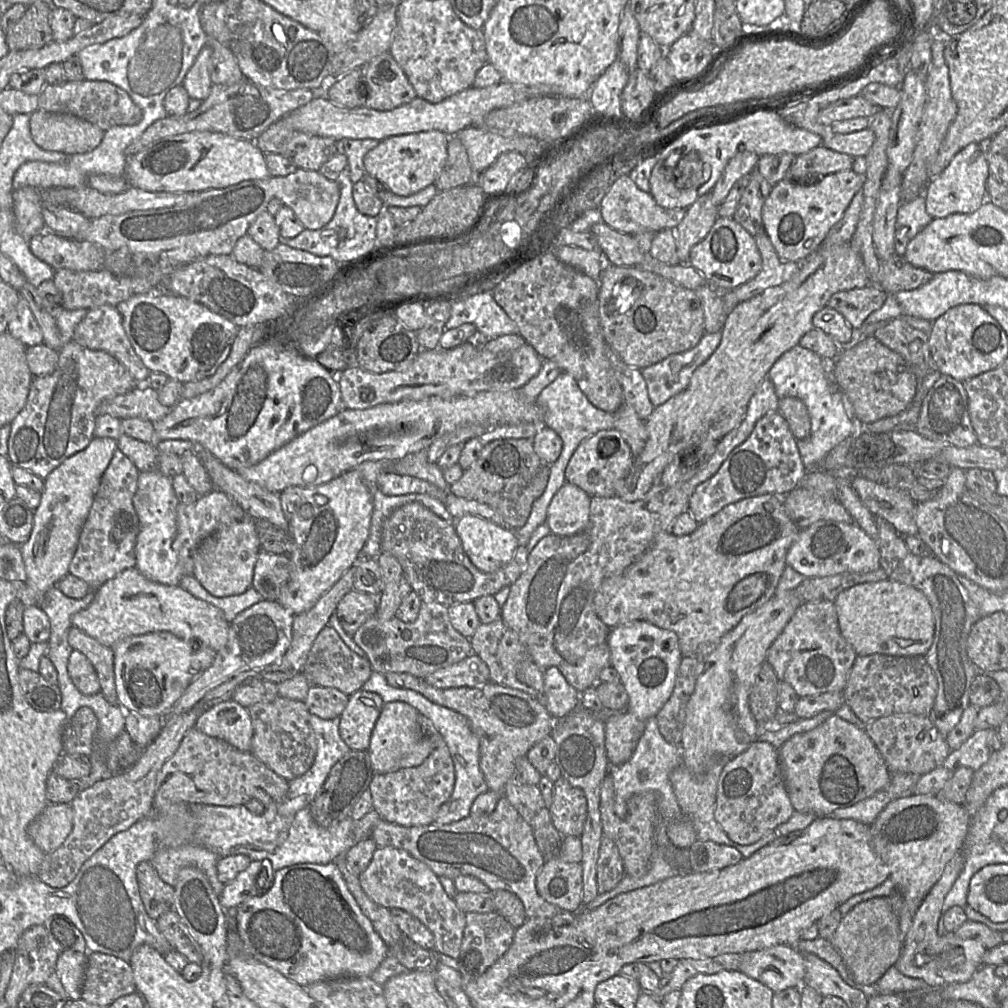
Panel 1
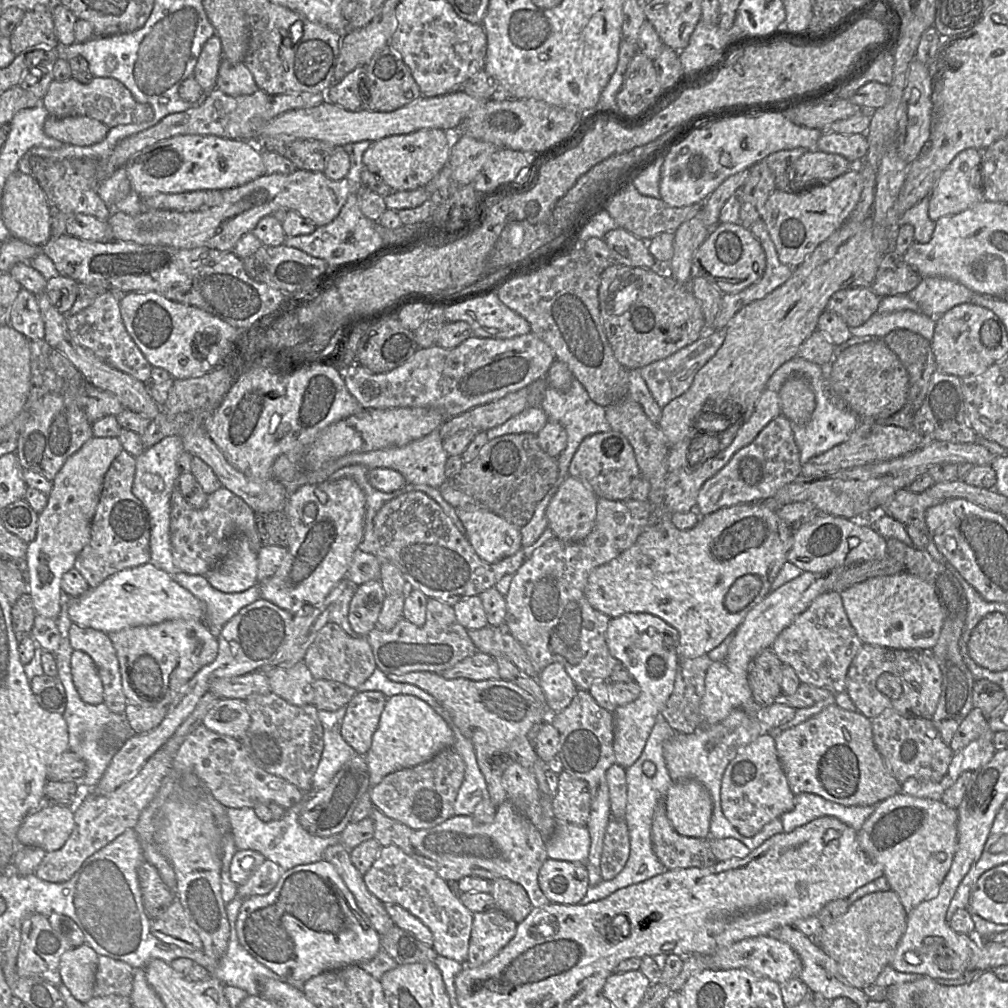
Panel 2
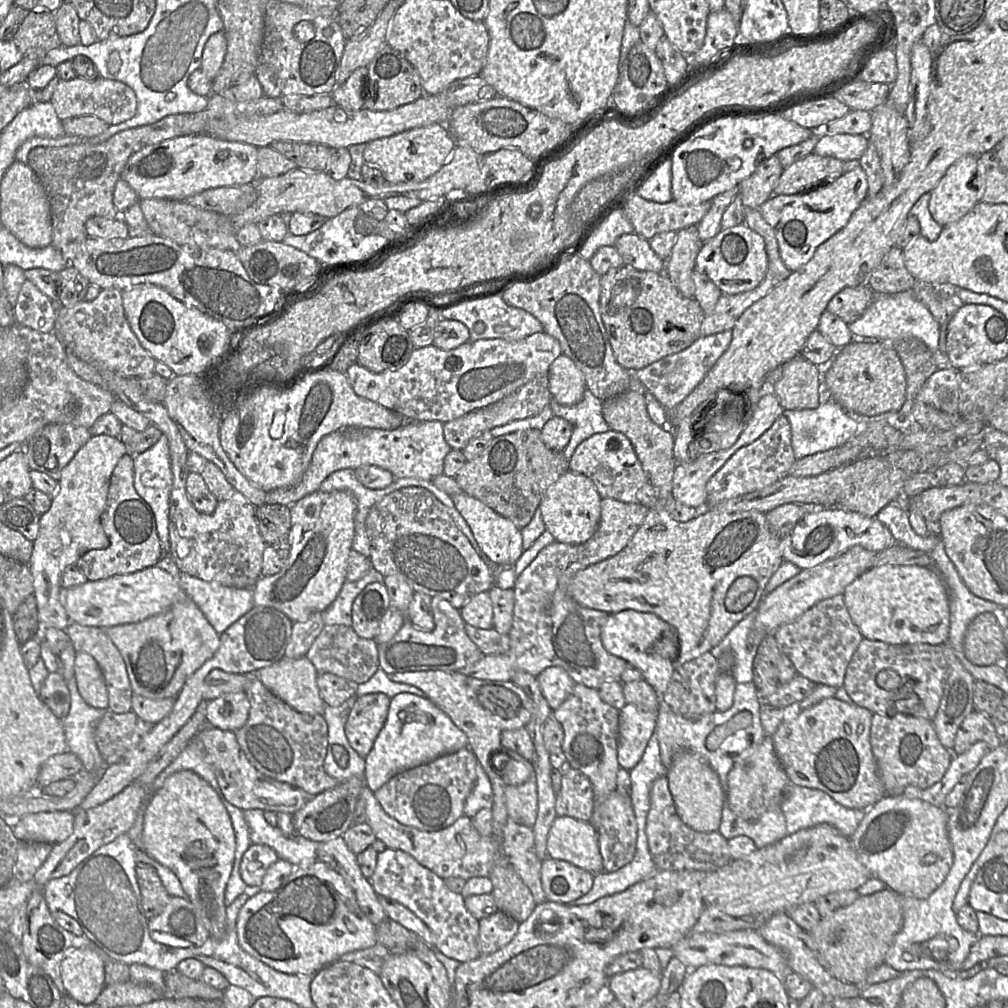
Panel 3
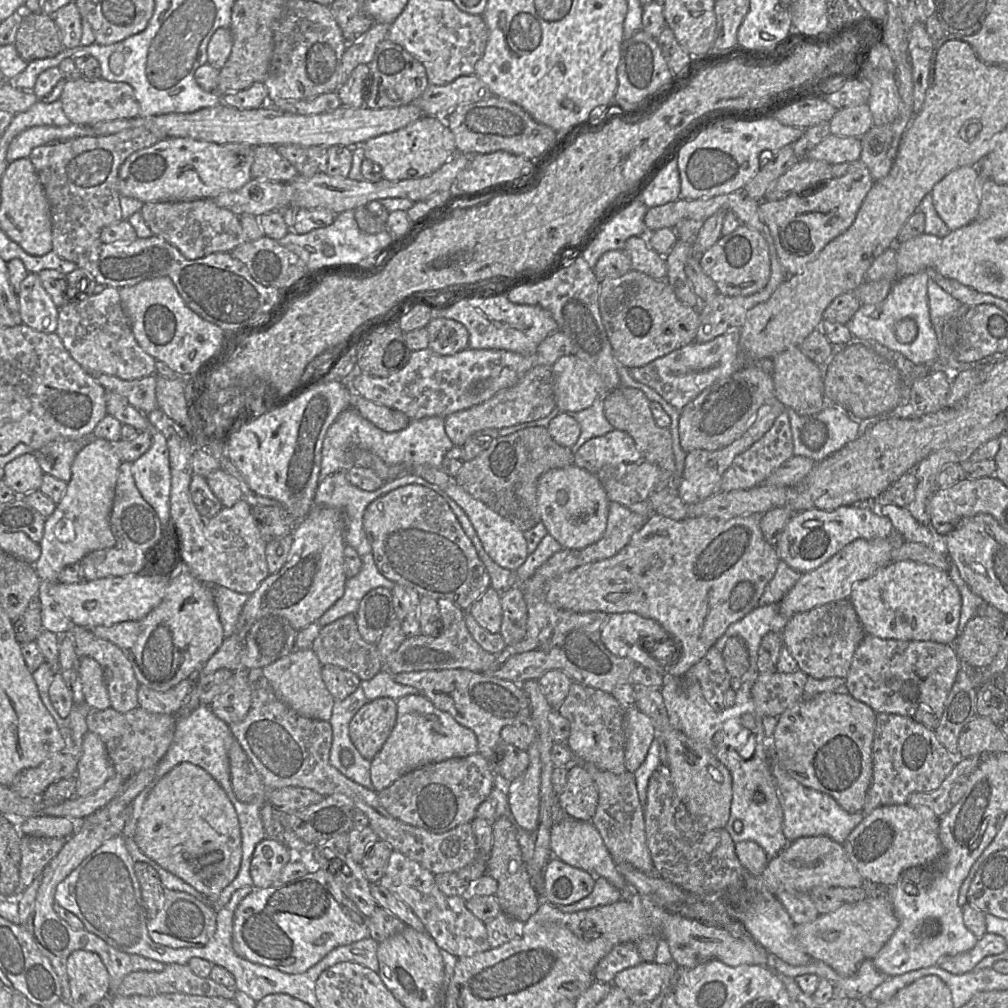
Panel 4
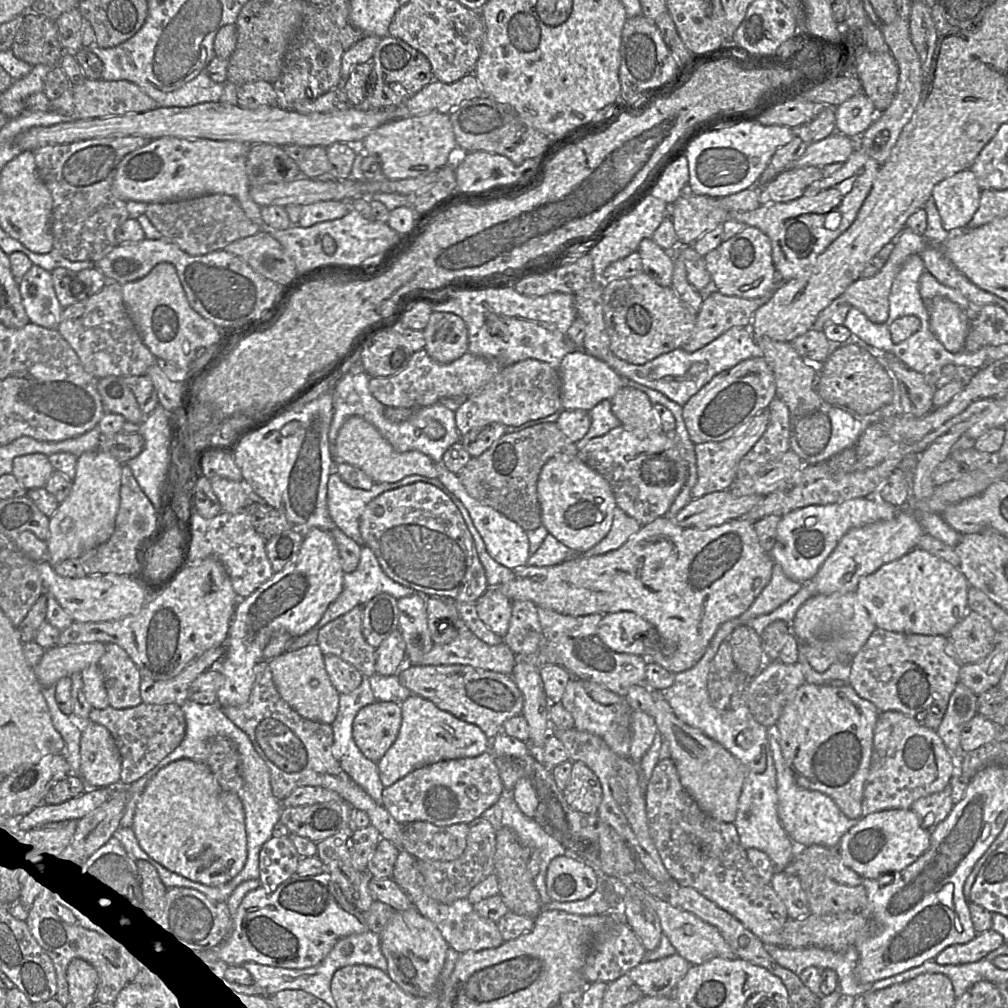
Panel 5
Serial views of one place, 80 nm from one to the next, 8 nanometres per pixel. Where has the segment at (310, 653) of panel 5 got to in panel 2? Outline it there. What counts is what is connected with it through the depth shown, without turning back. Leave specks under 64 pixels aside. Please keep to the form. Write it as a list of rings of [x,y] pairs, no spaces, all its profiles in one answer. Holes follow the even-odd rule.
[[[304,661],[298,662],[295,665],[288,668],[260,668],[260,669],[266,669],[267,673],[265,675],[269,680],[271,691],[280,696],[281,698],[285,699],[287,702],[297,706],[303,706],[313,703],[314,691],[312,684],[314,682],[314,678],[310,670],[308,669],[307,665],[304,663]]]

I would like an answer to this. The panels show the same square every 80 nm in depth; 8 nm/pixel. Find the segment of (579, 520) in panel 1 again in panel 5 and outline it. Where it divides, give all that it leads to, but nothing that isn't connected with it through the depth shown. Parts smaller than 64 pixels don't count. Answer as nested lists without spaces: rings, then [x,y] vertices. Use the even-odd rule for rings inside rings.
[[[577,457],[551,458],[541,470],[537,492],[542,525],[576,553],[587,552],[608,534],[617,508],[612,488],[602,475]]]

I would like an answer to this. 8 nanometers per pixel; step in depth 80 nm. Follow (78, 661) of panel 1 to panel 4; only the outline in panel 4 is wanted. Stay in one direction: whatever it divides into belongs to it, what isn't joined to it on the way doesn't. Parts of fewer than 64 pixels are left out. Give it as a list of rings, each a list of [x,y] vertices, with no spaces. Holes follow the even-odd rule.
[[[81,657],[79,675],[85,696],[85,704],[96,710],[109,708],[110,699],[100,664],[94,658]]]

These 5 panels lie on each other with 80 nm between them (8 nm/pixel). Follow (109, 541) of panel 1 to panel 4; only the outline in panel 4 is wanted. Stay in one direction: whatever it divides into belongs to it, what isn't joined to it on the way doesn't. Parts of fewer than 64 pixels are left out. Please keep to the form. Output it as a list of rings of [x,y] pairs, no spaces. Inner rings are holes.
[[[123,461],[118,470],[115,497],[110,515],[110,526],[115,544],[109,548],[95,550],[79,562],[86,581],[108,576],[121,577],[142,573],[145,552],[159,539],[162,533],[163,529],[158,515],[136,487],[131,464],[131,462]]]

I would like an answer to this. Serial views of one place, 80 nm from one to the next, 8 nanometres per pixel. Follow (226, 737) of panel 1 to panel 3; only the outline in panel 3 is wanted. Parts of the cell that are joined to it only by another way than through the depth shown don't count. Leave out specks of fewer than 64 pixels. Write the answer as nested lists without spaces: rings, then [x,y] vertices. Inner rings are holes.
[[[246,692],[224,694],[207,702],[206,723],[224,731],[237,731],[249,717],[250,703]]]

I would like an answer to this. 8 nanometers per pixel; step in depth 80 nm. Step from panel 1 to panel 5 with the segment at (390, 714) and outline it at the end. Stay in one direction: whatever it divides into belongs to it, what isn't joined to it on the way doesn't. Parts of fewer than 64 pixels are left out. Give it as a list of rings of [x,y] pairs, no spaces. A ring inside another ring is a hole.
[[[411,694],[400,707],[402,722],[398,736],[377,762],[384,787],[389,787],[416,768],[444,760],[476,757],[490,750],[491,741],[478,726],[456,718],[427,699]]]

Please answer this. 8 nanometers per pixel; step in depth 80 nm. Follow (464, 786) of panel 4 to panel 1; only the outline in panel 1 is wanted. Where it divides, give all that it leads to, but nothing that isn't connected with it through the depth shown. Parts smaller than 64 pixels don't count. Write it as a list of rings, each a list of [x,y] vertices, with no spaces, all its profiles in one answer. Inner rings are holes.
[[[420,716],[420,726],[433,744],[427,759],[416,767],[374,774],[369,785],[373,809],[383,820],[406,827],[432,824],[441,805],[450,798],[455,784],[454,764],[444,739],[426,717]]]

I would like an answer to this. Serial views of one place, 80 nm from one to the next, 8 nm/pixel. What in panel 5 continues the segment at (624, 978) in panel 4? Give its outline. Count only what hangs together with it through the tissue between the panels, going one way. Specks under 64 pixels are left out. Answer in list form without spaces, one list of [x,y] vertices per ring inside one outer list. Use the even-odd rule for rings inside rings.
[[[675,953],[654,961],[642,961],[627,975],[643,996],[663,997],[673,995],[675,987],[691,967],[687,960]]]

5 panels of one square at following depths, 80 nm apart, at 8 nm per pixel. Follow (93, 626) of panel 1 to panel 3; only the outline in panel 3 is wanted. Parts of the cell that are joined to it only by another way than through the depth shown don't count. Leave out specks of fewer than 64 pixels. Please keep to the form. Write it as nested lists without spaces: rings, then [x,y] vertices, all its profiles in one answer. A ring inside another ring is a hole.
[[[158,565],[60,590],[60,601],[71,622],[99,628],[141,622],[164,612],[187,597],[177,576]]]

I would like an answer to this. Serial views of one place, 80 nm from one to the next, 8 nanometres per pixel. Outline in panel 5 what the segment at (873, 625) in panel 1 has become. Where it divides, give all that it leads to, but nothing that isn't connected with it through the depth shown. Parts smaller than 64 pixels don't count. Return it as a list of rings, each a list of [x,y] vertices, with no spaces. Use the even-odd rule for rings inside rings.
[[[915,548],[860,578],[855,593],[876,628],[896,633],[947,636],[969,611],[969,588],[959,568]]]

